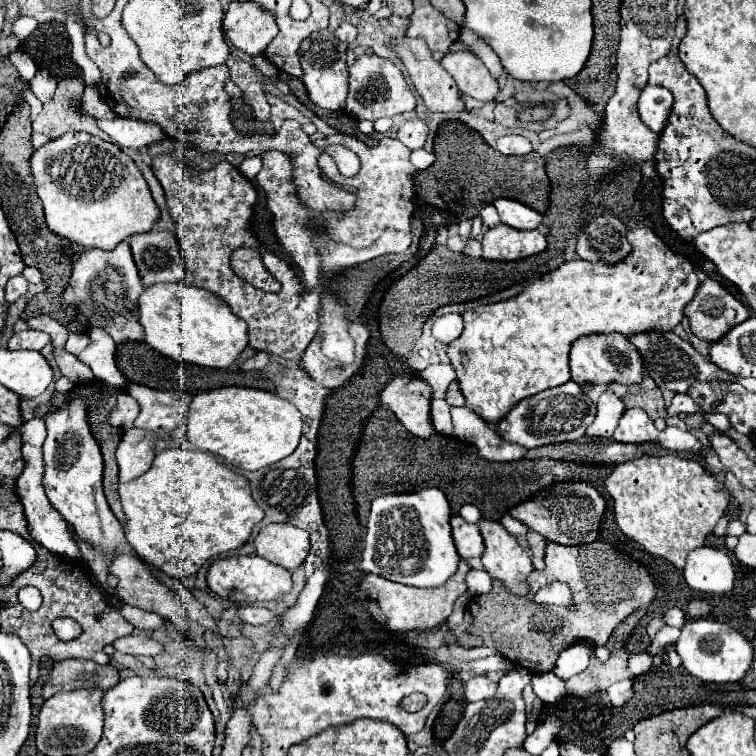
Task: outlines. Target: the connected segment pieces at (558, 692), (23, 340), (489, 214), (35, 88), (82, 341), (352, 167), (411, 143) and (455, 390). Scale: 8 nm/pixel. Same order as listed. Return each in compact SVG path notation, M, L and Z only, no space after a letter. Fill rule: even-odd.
M553 673L533 675L531 685L533 685L535 695L543 703L557 703L565 695L565 683L561 679L557 679Z
M27 329L27 331L15 333L15 335L9 339L9 349L11 349L11 351L15 351L15 349L33 349L33 351L41 351L49 341L51 341L51 337L49 337L47 333Z
M493 205L483 207L483 209L481 209L481 213L479 213L479 217L481 217L481 221L483 221L483 225L485 225L485 227L495 227L495 225L499 225L499 223L501 223L501 219L497 217L497 211L493 209Z
M39 69L35 79L31 81L31 91L35 93L35 97L45 105L51 101L55 89L57 89L57 79L51 79L51 75L47 71Z
M71 333L69 339L67 339L67 343L65 343L65 349L67 349L69 353L77 355L77 353L81 353L83 349L87 349L87 345L89 345L89 335L87 335L87 333Z
M332 145L325 151L333 155L337 166L341 167L341 174L345 177L353 177L359 172L360 160L351 150L341 145Z
M413 117L413 119L407 119L399 131L397 131L397 139L409 147L409 149L421 149L425 139L427 139L427 123L421 121L419 117Z
M453 381L447 389L447 403L453 407L463 407L465 405L465 397L461 395L461 387L457 381Z

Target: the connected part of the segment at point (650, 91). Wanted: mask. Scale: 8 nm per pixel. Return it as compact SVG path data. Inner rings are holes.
M645 85L637 103L643 123L655 133L661 133L661 129L665 127L671 107L673 107L673 95L667 89L655 85Z

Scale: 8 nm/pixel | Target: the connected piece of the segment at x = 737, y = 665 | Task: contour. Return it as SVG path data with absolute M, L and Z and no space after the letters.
M709 619L687 621L681 629L681 637L675 643L675 651L679 653L683 667L693 677L707 683L735 683L743 679L753 661L753 647L739 631L729 627L727 623Z

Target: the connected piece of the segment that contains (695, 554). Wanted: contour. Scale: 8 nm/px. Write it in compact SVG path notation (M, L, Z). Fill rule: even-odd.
M697 547L687 555L685 581L703 593L727 593L734 586L732 559L724 549Z

